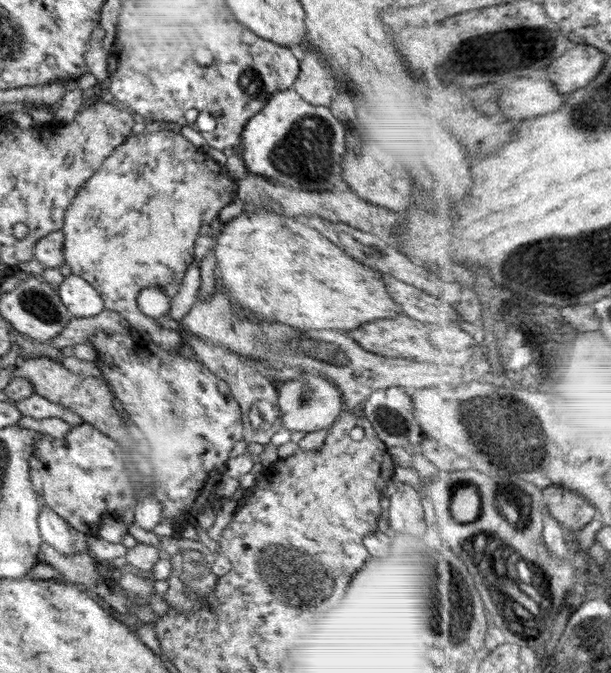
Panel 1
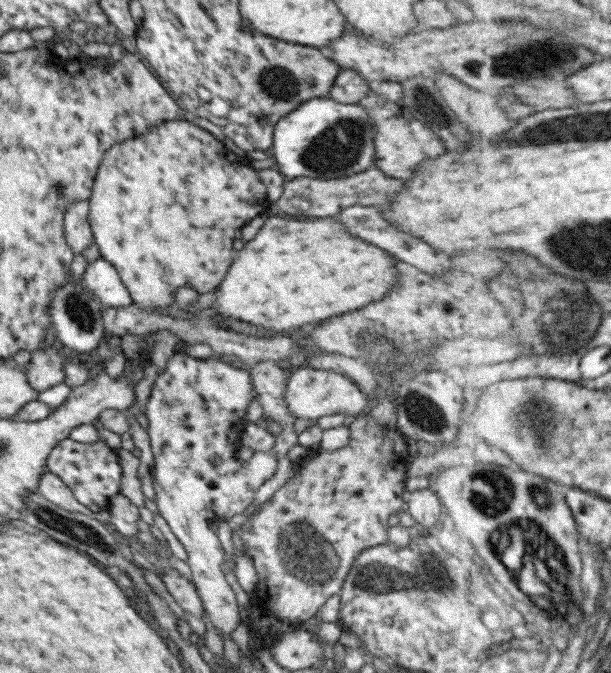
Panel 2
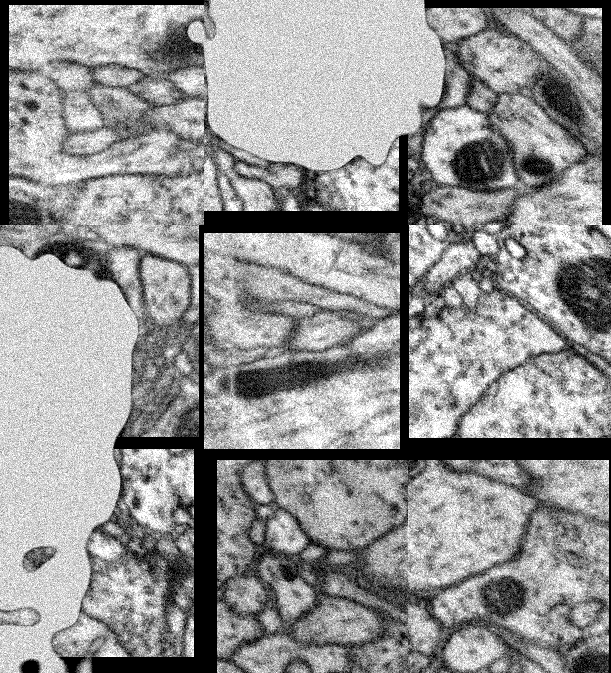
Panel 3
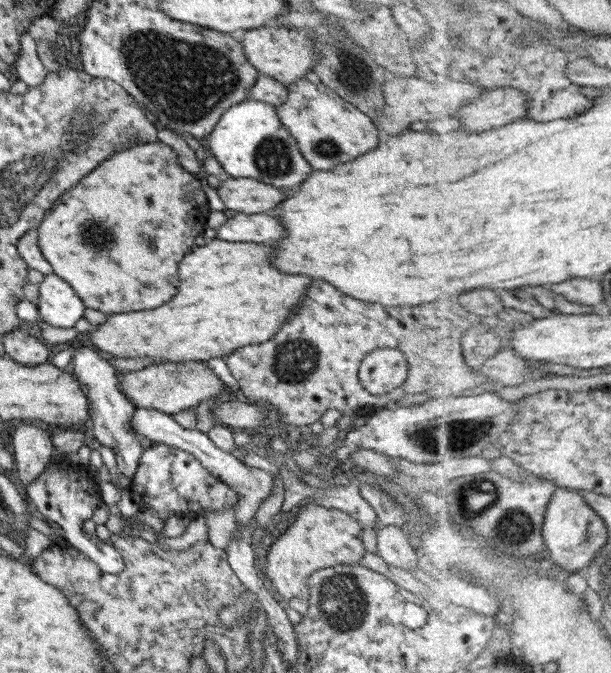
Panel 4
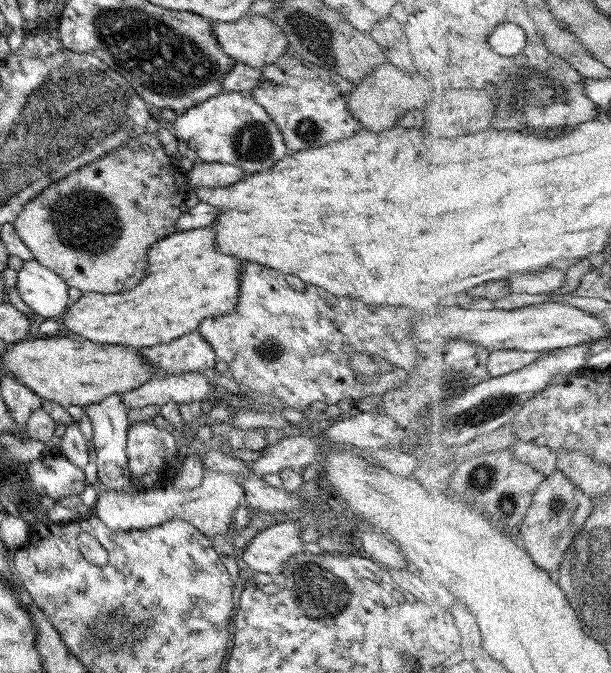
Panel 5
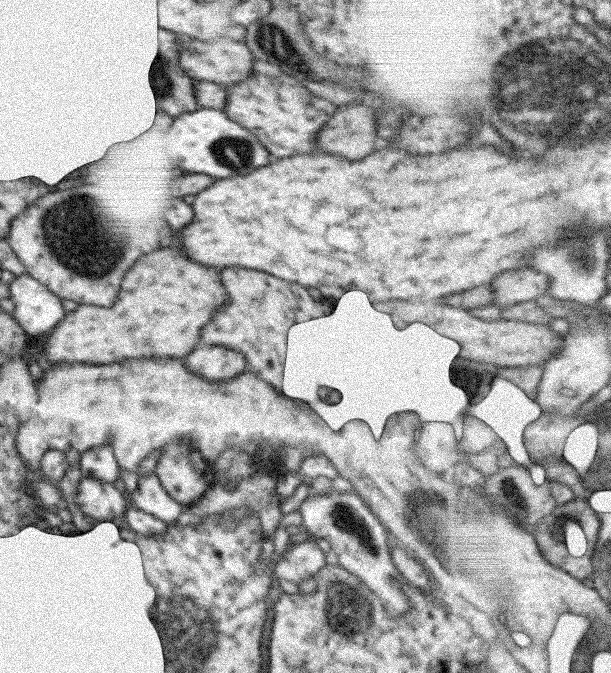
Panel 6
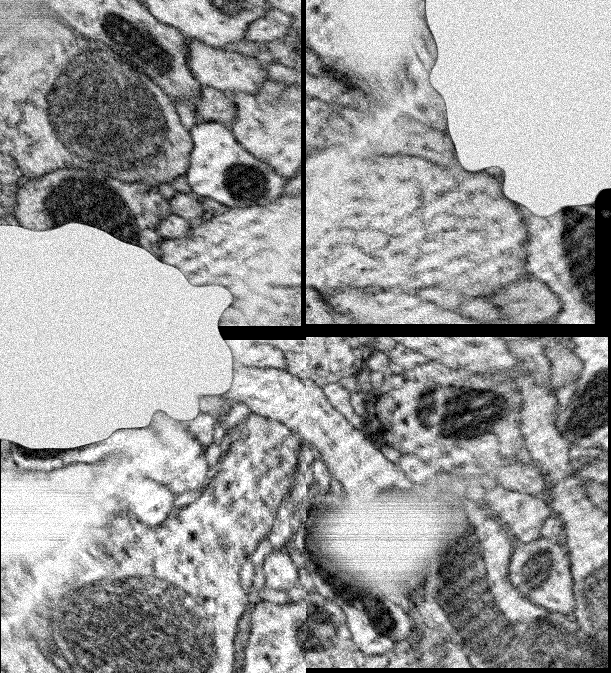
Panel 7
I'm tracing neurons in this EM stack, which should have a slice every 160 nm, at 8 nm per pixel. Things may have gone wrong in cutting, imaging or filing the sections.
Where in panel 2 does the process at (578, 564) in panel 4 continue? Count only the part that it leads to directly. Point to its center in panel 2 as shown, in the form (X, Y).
(600, 521)

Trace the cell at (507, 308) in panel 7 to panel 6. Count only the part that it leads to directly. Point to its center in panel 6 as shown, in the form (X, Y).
(517, 287)

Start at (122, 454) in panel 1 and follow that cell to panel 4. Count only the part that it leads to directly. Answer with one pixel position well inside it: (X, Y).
(66, 496)

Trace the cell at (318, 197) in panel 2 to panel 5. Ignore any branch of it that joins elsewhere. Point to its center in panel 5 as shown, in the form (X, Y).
(208, 175)

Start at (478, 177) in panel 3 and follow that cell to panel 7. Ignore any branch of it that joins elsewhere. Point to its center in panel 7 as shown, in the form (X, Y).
(220, 171)

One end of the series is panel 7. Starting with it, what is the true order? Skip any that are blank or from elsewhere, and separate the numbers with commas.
7, 6, 5, 4, 3, 2, 1

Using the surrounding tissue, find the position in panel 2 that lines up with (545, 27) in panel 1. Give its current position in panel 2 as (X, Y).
(592, 37)

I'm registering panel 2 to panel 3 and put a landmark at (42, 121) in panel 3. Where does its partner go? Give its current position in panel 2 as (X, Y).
(472, 322)

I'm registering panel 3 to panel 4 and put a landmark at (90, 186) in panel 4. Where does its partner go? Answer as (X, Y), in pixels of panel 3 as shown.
(499, 399)

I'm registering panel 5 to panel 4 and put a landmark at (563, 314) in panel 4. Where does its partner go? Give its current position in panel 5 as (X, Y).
(549, 303)

